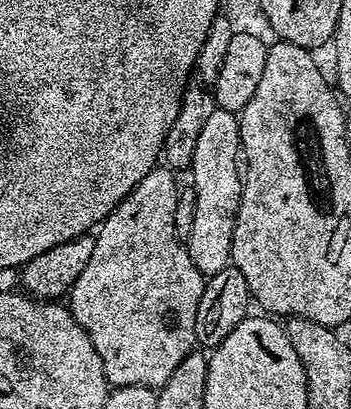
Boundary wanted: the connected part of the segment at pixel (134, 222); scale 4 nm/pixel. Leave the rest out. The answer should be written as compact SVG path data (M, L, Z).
M157 166L133 190L122 200L111 213L104 218L94 233L95 245L93 254L89 257L89 263L85 265L85 270L81 270L81 278L73 282L69 293L69 307L73 318L89 334L89 340L93 342L93 347L97 349L97 354L101 354L101 366L105 366L105 378L111 388L124 388L125 386L145 386L146 388L160 389L165 382L169 382L169 377L173 375L173 370L181 366L181 362L196 347L195 342L195 319L197 318L197 302L201 302L201 294L205 277L193 266L193 258L189 258L186 243L178 240L174 230L174 211L177 208L180 182L175 181L176 173L166 166Z

